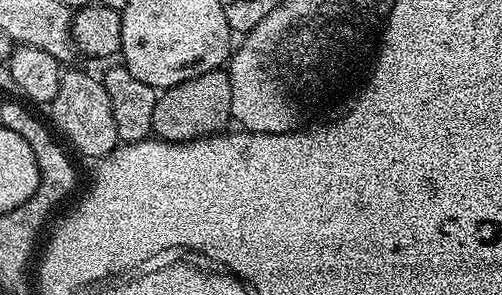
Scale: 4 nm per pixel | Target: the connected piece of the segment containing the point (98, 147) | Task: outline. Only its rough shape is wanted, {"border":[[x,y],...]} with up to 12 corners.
{"border":[[65,72],[55,132],[99,159],[120,136],[99,76]]}

